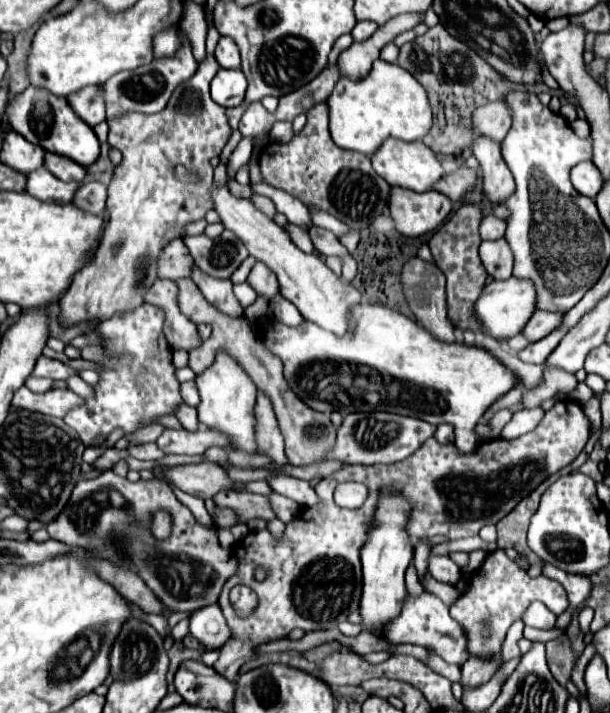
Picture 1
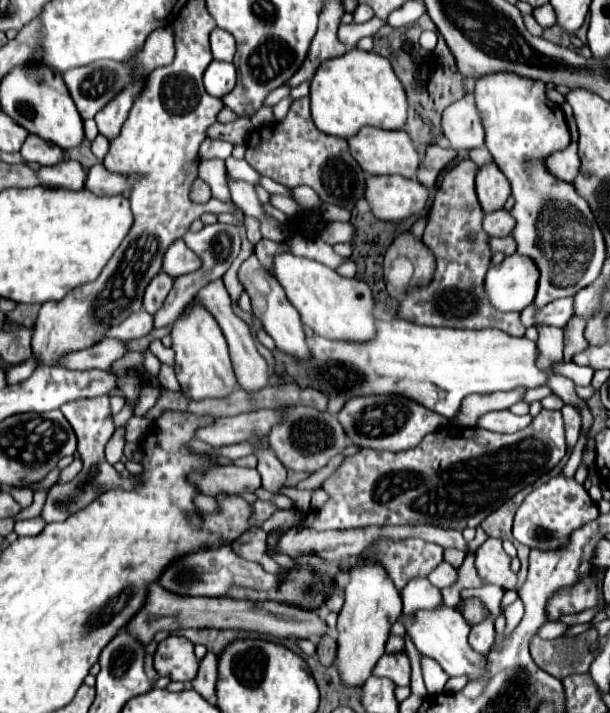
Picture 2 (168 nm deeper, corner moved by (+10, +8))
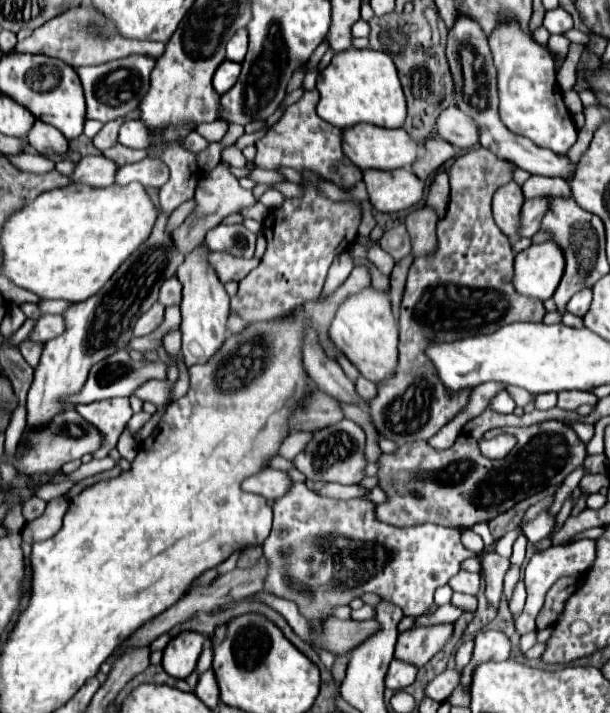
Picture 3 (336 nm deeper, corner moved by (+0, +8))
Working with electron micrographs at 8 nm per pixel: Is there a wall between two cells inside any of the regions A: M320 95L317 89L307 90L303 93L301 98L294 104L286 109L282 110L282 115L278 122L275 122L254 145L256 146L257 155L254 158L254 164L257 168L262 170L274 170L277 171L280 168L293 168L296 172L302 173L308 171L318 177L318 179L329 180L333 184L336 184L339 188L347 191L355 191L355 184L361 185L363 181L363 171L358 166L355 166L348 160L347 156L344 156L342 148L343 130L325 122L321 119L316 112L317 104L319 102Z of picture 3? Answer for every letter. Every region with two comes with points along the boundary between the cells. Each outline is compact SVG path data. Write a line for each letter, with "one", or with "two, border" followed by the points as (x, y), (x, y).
A: one

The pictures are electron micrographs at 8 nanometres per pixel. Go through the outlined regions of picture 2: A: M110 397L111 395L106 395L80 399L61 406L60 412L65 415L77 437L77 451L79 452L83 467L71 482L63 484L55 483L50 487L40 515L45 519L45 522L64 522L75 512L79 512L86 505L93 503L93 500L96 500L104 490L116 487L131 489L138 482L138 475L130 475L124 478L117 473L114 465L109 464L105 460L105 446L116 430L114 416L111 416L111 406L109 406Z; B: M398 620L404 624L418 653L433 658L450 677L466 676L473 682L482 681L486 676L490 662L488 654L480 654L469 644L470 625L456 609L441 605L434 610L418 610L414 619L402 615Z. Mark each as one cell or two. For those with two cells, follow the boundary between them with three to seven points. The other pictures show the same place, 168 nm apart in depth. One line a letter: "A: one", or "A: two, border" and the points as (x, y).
A: one
B: one

